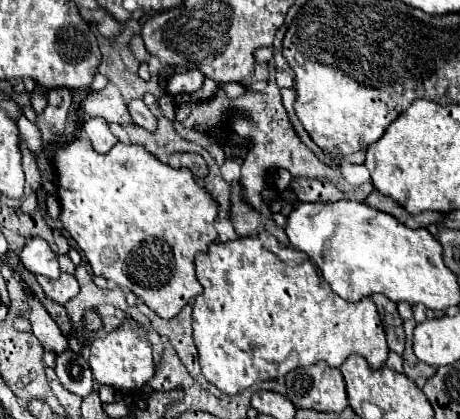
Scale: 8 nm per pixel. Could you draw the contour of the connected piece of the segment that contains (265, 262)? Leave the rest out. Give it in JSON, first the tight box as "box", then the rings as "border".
{"box":[192,233,388,395],"border":[[[268,233],[210,243],[206,253],[196,255],[196,277],[204,287],[204,293],[192,305],[192,339],[198,349],[198,363],[202,375],[228,395],[240,393],[256,381],[286,375],[298,365],[326,361],[330,367],[340,367],[348,355],[358,353],[378,369],[388,359],[384,327],[374,303],[370,299],[362,303],[344,301],[322,279],[308,255],[280,247]]]}

